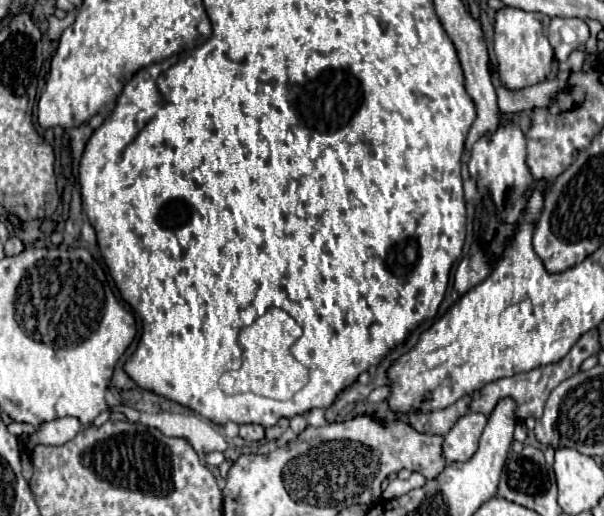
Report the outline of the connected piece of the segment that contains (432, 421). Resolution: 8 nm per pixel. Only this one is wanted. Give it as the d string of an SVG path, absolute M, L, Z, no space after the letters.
M463 396L461 400L457 400L453 406L445 408L445 410L435 410L435 412L427 412L427 414L415 412L411 416L409 424L421 434L445 436L453 428L453 424L469 410L469 402L471 402L471 398Z

